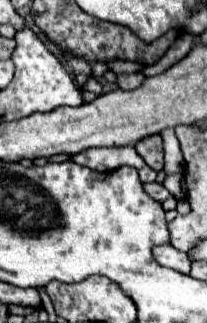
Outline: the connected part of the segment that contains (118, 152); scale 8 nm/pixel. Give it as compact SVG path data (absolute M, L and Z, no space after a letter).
M132 146L124 148L90 148L78 156L74 156L74 162L92 168L96 172L110 172L124 164L134 166L138 170L140 180L144 183L154 182L158 172L150 168Z

